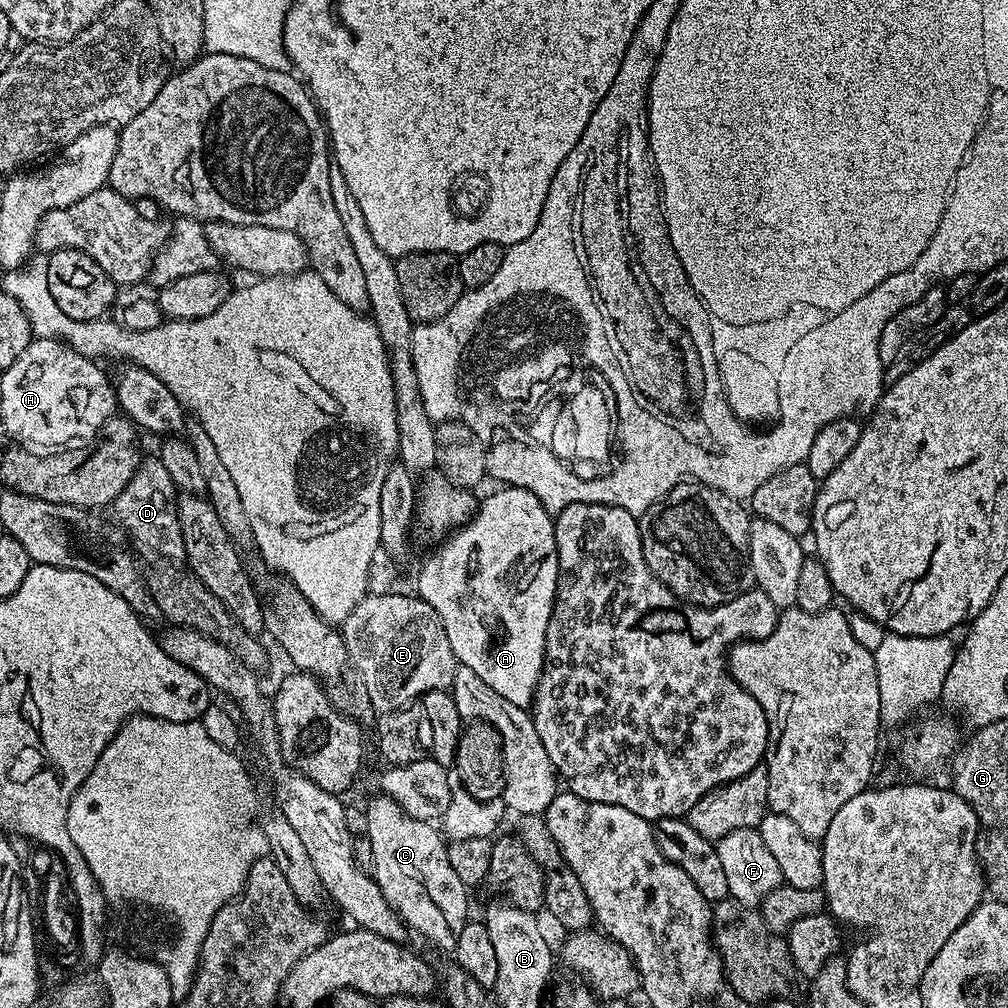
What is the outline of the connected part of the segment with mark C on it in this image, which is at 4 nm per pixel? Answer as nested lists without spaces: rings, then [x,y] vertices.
[[[376,794],[369,802],[366,827],[374,850],[371,875],[388,905],[411,931],[413,928],[440,948],[455,949],[456,935],[469,919],[470,892],[450,866],[448,844],[441,829],[435,823],[406,814],[398,802],[383,794]]]

